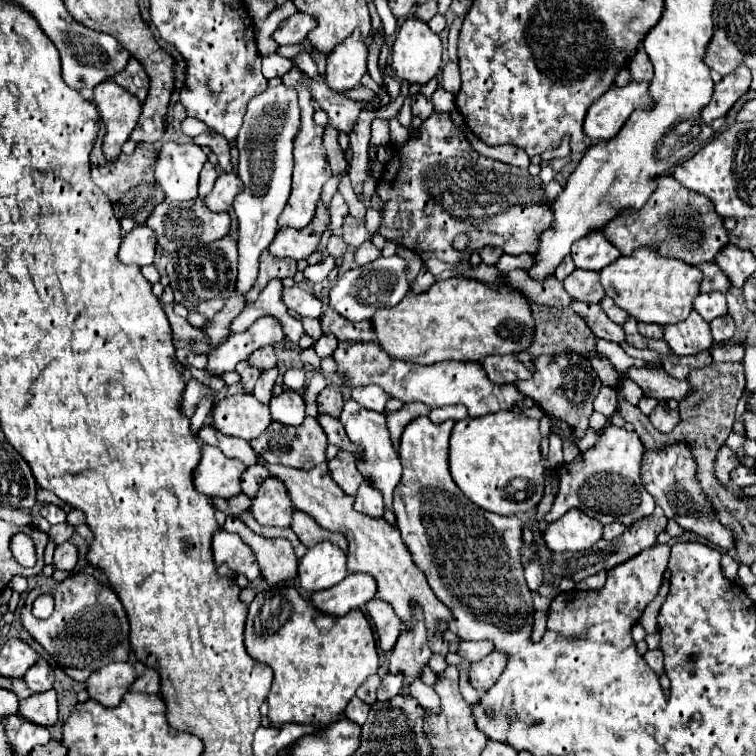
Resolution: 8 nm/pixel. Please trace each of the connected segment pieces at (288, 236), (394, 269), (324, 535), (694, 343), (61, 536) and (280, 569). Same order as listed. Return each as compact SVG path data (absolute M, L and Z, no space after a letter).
M320 202L316 208L314 220L306 228L302 228L302 230L288 228L288 226L280 228L268 250L276 258L286 258L286 256L290 256L294 260L308 258L316 250L320 236L326 230L328 222L330 222L330 214L326 210L326 206Z
M380 256L378 260L374 260L366 266L346 270L338 278L338 282L332 286L328 306L334 312L338 312L340 316L344 316L346 320L360 322L360 320L368 320L378 308L396 306L406 296L406 292L408 292L408 282L406 282L404 260L398 258L398 256L392 256L392 258Z
M294 510L292 530L294 530L296 536L300 538L300 542L302 542L304 546L308 546L308 548L314 546L314 544L318 544L318 542L324 542L324 540L338 544L342 550L348 548L346 538L344 538L342 534L338 534L338 532L328 532L326 528L320 528L320 526L316 524L316 520L312 520L308 514L304 514L304 512L300 512L300 510Z
M692 310L684 322L664 326L664 340L678 356L698 354L712 346L710 324L696 310Z
M62 522L62 524L56 524L56 526L52 526L52 528L50 528L48 538L50 538L50 540L54 540L56 544L60 544L60 542L70 540L70 536L72 536L72 534L74 534L74 526L70 526L68 522Z
M228 516L224 530L238 534L256 554L262 578L270 584L276 586L280 582L294 580L298 576L298 558L294 554L292 544L286 538L274 538L266 540L258 534L254 534L244 522L240 522L236 516Z

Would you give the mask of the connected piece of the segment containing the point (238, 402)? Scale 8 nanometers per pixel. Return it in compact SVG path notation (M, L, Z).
M252 394L224 396L212 404L210 424L226 436L238 436L250 442L260 436L270 422L268 406L260 404Z

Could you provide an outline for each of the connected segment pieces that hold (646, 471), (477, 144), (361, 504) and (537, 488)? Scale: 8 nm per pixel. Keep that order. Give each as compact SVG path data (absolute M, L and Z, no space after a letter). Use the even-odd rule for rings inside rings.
M672 444L660 452L646 450L644 460L642 460L640 478L642 478L644 488L652 494L652 498L656 500L656 506L662 508L666 518L676 520L678 526L682 526L684 530L692 530L720 548L726 548L726 550L734 548L732 530L722 526L716 520L714 510L708 504L706 496L702 494L700 484L696 480L696 462L684 444Z
M468 128L464 132L466 132L466 138L472 144L472 148L476 152L480 152L482 156L500 160L500 162L510 164L510 166L520 166L520 168L528 168L530 166L530 158L528 158L528 154L522 148L516 148L516 146L510 146L510 144L504 144L504 146L488 146L488 144L480 142Z
M368 481L363 482L356 494L356 502L354 502L354 508L362 514L368 514L368 516L382 516L384 514L384 502L382 502L382 496L377 489L371 488L372 486Z
M500 410L494 414L464 418L454 424L450 436L450 472L458 488L480 508L500 516L512 516L534 510L544 496L544 466L540 454L540 430L538 420L526 418L520 410Z

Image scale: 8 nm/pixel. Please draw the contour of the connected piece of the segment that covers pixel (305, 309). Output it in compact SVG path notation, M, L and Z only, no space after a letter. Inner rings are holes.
M300 286L282 288L282 300L284 300L286 308L298 312L300 316L310 316L310 318L320 320L320 314L322 314L322 302L320 302L314 294L302 290Z

